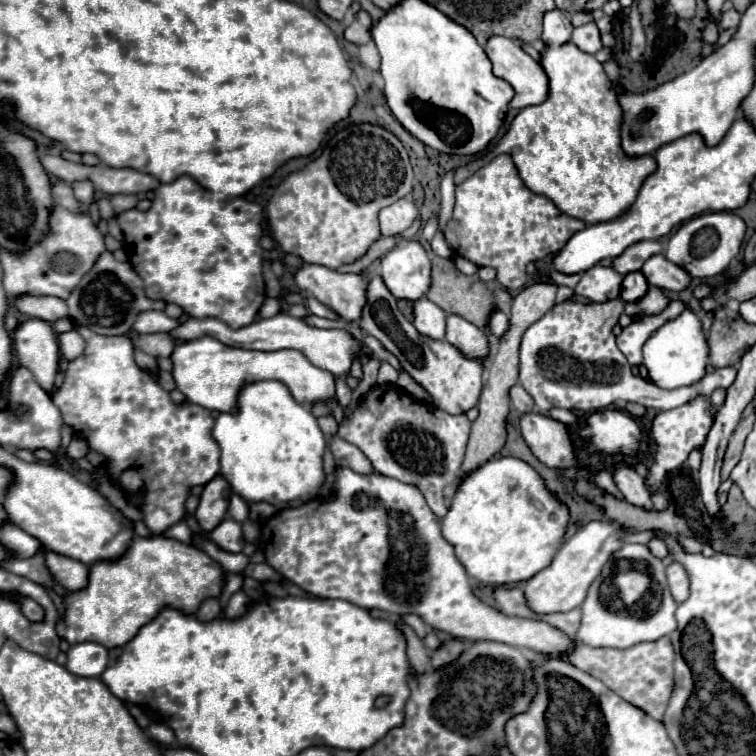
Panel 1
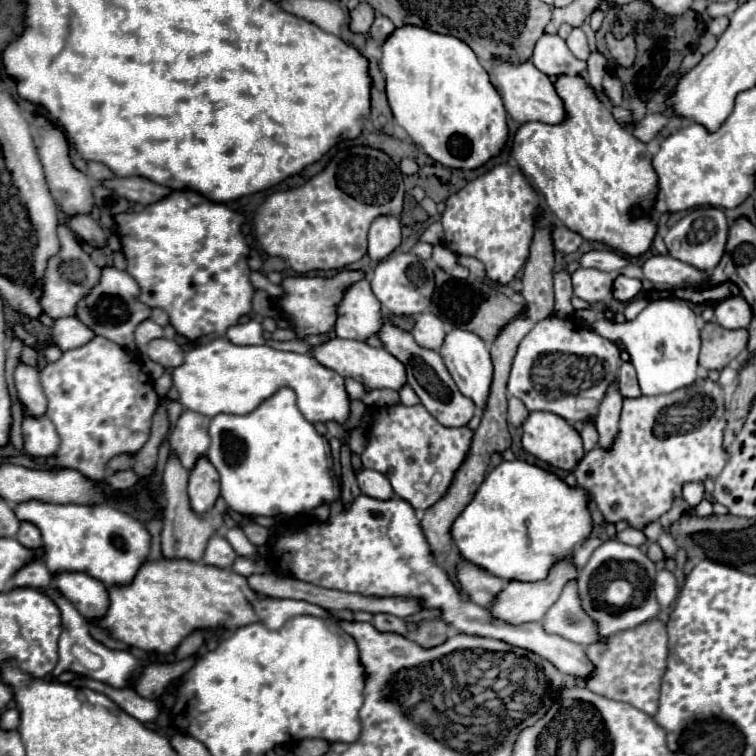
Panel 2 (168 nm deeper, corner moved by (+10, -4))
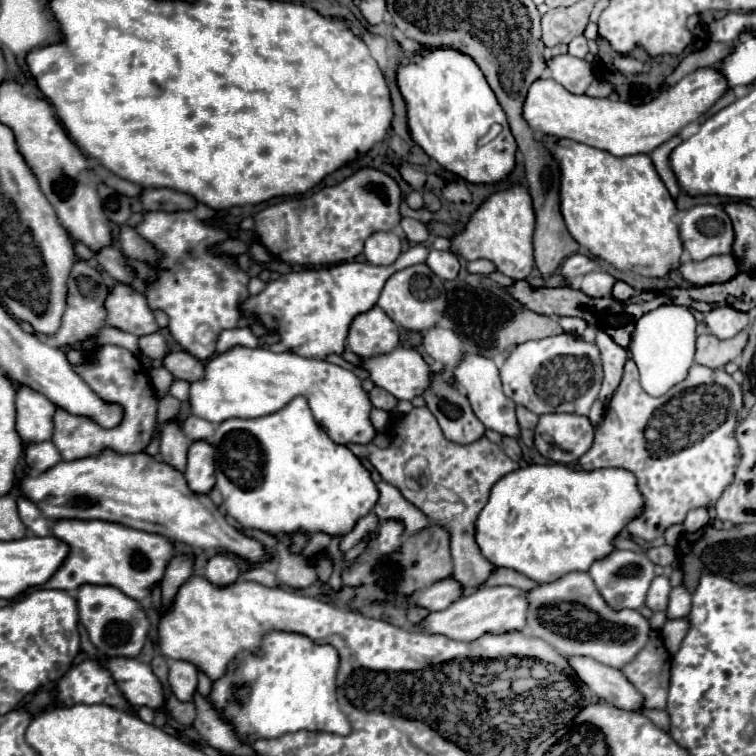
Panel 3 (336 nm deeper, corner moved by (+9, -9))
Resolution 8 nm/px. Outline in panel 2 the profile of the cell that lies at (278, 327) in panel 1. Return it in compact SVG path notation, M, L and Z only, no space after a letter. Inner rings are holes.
M332 337L326 343L312 347L312 357L326 369L336 371L342 377L352 377L356 381L360 381L364 387L370 389L400 389L406 383L406 371L404 365L400 361L396 361L386 349L376 349L376 347L368 347L362 341L350 341L350 339L340 339L340 337Z

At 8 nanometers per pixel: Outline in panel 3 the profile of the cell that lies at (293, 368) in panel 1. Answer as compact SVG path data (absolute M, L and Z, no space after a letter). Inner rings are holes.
M237 346L225 354L213 356L205 364L205 378L199 382L191 382L189 404L195 416L205 418L209 422L223 422L227 418L259 418L259 416L273 414L275 410L287 406L287 402L291 402L291 398L295 396L305 396L309 400L317 424L321 424L325 432L331 436L331 440L337 444L369 444L377 434L369 418L373 410L369 394L363 390L361 380L351 370L319 358L303 358L297 354L275 354L267 348L251 350L251 348Z

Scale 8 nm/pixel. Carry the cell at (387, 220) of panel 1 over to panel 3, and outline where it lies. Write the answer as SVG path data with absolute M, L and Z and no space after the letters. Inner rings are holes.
M375 232L367 238L363 254L369 264L393 264L401 254L401 240L395 232Z

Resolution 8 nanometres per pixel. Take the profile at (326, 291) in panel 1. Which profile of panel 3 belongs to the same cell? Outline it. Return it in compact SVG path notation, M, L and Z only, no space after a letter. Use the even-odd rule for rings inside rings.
M375 306L351 322L347 344L361 358L381 356L399 346L399 328Z

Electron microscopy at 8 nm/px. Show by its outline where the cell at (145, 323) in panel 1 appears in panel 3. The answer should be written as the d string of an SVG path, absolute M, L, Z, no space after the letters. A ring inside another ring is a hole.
M155 332L155 334L147 334L139 338L139 348L145 356L149 356L151 360L161 360L167 354L167 346L165 346L165 338Z

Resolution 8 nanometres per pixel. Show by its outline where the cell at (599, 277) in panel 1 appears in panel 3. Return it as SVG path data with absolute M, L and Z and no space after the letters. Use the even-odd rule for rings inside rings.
M593 270L579 280L577 288L583 290L591 298L607 298L607 296L611 296L613 284L615 284L615 278L611 274L601 272L601 270Z

